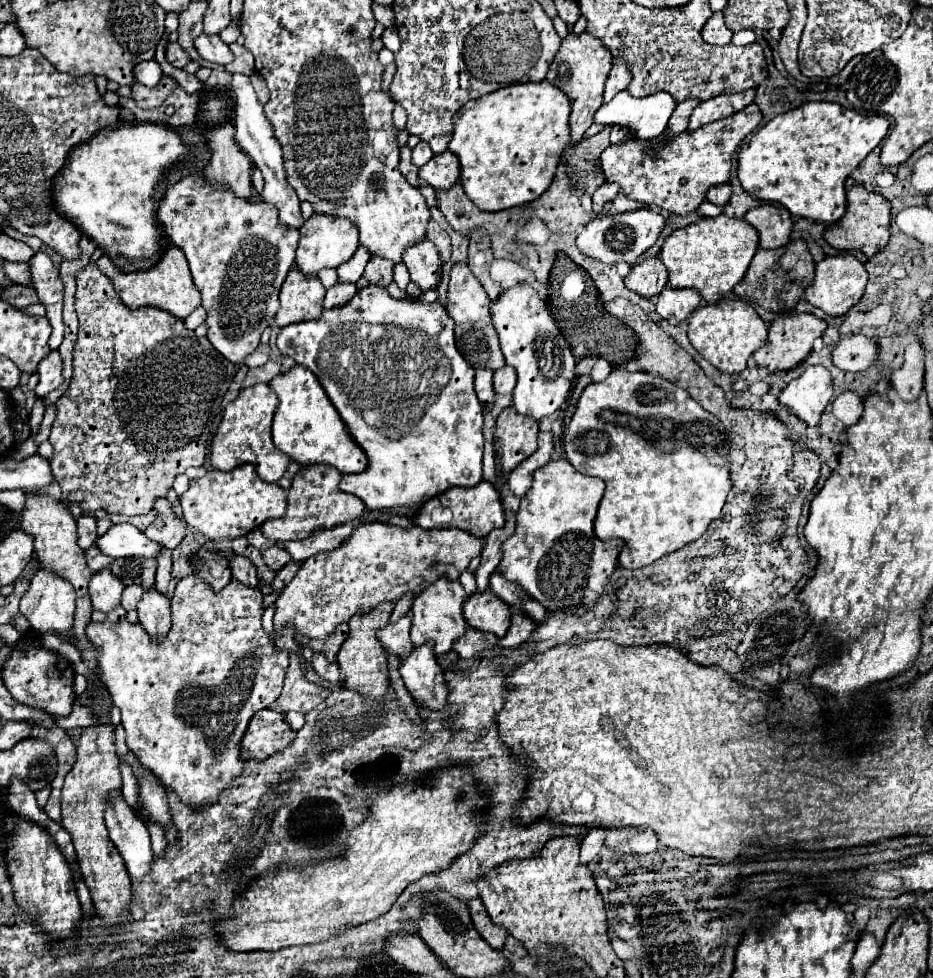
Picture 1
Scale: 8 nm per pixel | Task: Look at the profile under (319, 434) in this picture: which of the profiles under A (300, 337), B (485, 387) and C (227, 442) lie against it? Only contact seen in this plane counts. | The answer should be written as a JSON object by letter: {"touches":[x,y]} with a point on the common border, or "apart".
{"A":{"touches":[340,416]},"B":"apart","C":{"touches":[272,424]}}

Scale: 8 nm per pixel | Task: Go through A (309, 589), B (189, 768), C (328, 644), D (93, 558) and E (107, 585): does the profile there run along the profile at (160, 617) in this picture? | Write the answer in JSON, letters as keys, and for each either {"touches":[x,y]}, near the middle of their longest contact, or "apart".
{"A":"apart","B":{"touches":[166,633]},"C":"apart","D":"apart","E":"apart"}

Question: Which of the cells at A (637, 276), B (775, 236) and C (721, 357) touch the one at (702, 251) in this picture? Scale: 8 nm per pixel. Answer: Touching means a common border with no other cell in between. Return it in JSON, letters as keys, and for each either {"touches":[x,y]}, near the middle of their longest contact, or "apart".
{"A":{"touches":[665,267]},"B":{"touches":[755,229]},"C":{"touches":[712,303]}}

